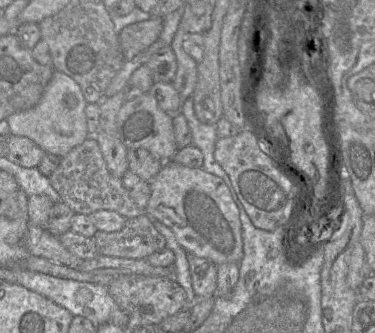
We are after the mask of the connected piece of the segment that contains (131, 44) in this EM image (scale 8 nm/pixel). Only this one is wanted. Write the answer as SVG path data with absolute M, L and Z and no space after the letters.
M152 17L149 20L125 27L118 35L125 61L133 59L160 38L164 17Z

